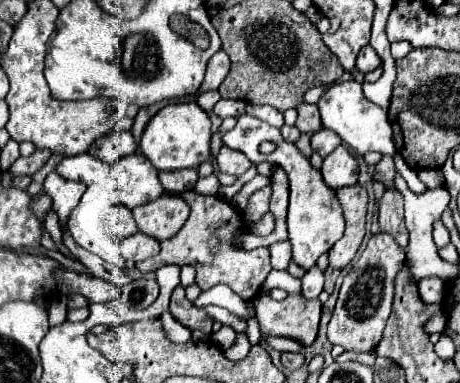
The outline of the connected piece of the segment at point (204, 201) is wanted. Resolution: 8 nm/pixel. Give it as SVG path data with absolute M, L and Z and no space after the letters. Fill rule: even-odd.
M194 190L176 194L176 196L184 198L190 204L190 208L192 208L190 222L186 222L186 226L176 236L162 242L162 250L158 256L154 256L152 260L142 260L140 264L136 264L136 268L146 274L146 272L156 272L158 268L162 268L166 264L176 264L176 266L190 264L198 272L196 284L202 290L210 290L212 286L224 282L242 300L250 300L250 298L258 296L260 284L272 270L270 250L266 246L254 248L254 250L244 250L238 246L238 234L244 230L242 212L236 210L228 200L222 200L220 196L202 196L202 194L196 194ZM218 236L222 236L222 240L224 240L222 244L216 244Z

